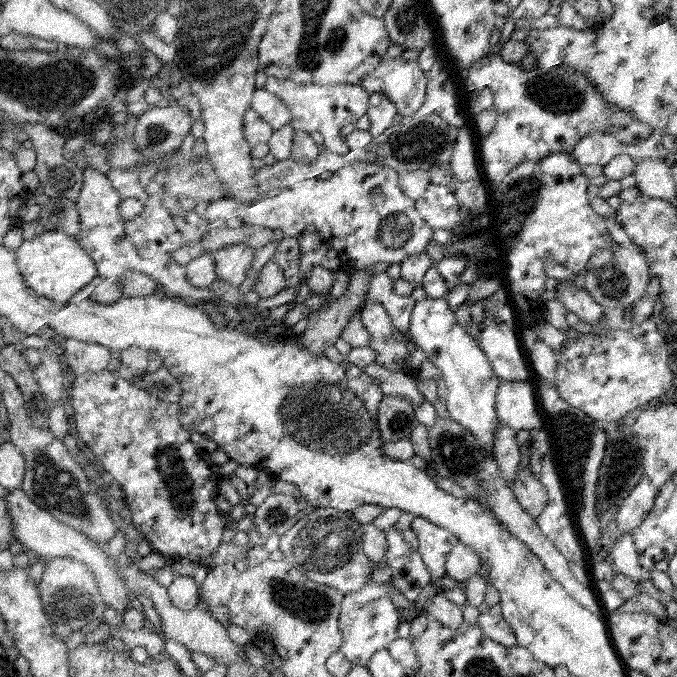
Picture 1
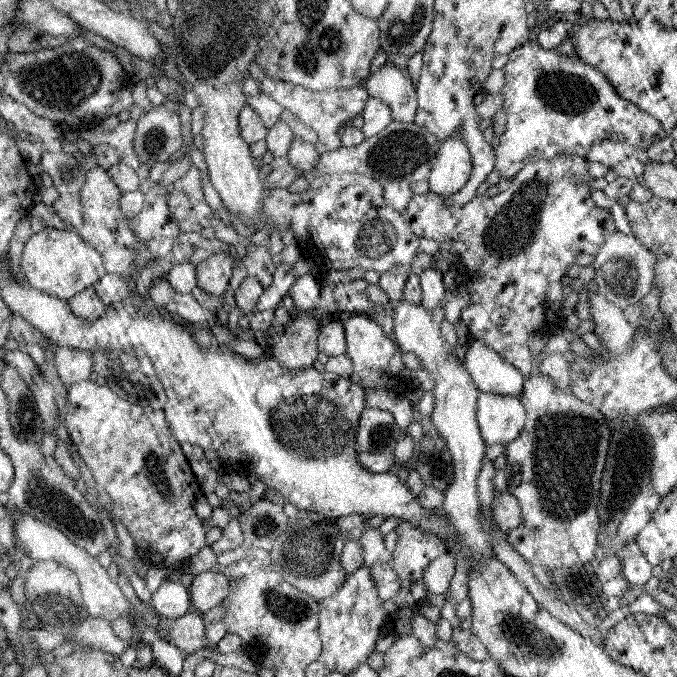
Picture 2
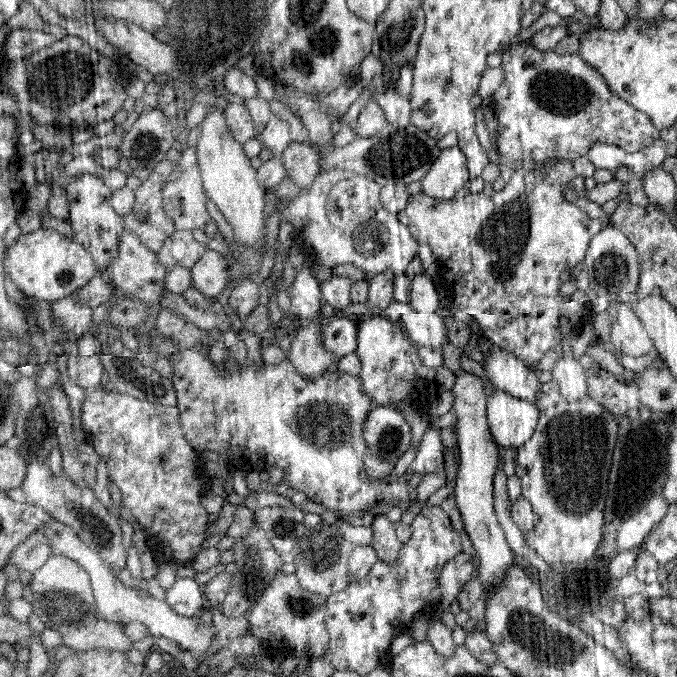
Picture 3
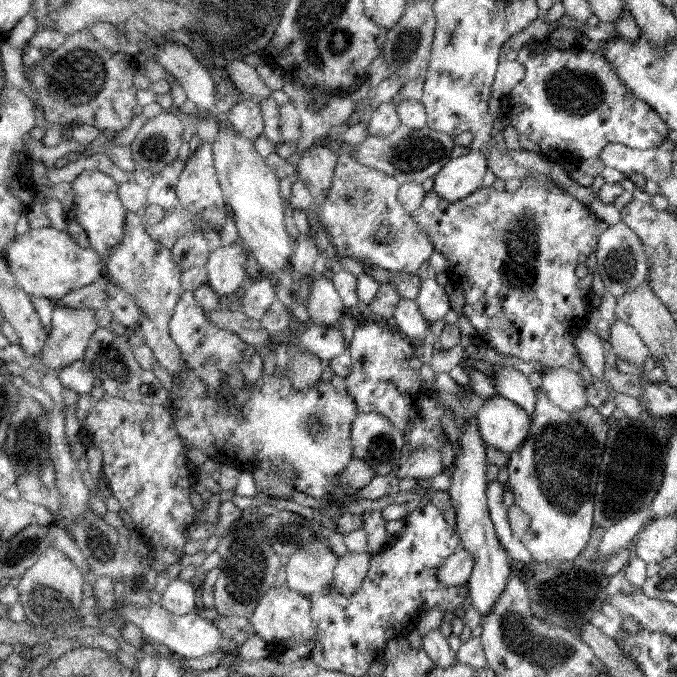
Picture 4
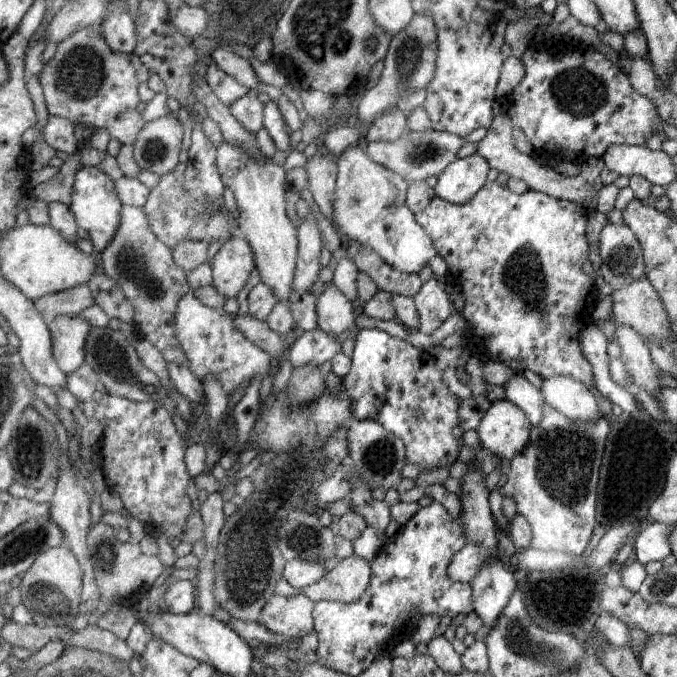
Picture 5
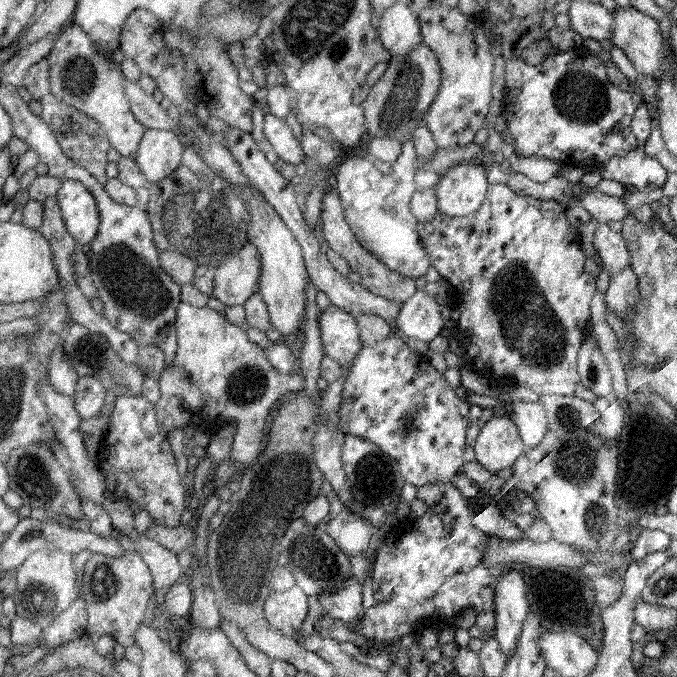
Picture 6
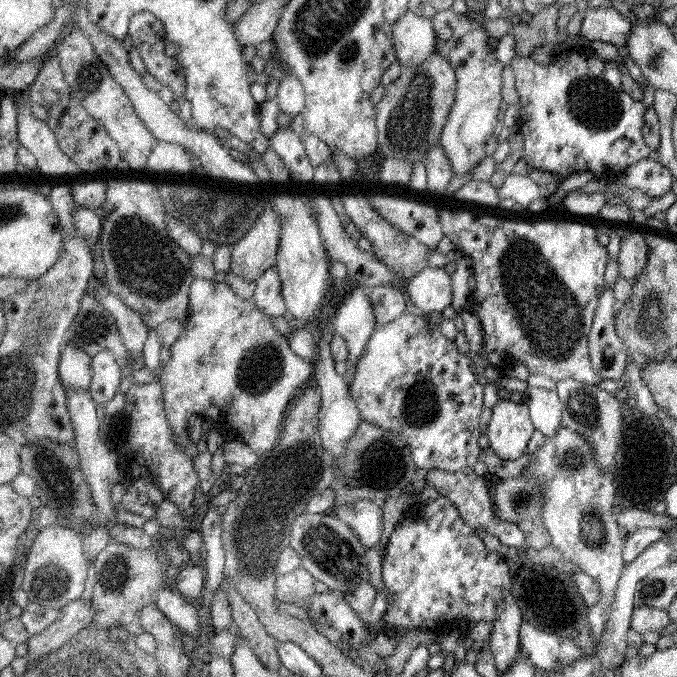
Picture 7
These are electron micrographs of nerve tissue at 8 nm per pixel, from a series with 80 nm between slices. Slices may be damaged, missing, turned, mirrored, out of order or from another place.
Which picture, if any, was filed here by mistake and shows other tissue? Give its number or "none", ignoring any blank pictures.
none

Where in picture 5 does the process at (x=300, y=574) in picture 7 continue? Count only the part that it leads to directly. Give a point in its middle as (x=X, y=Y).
(x=288, y=616)

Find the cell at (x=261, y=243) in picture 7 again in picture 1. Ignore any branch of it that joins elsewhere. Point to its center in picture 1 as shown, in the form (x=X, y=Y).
(x=234, y=263)

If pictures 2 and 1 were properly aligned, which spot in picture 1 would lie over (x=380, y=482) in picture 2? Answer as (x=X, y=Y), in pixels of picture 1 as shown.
(x=400, y=474)

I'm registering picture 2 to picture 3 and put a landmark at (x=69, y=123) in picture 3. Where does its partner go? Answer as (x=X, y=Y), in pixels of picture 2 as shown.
(x=79, y=122)

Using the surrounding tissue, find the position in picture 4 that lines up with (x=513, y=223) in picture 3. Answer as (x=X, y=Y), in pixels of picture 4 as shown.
(x=523, y=222)

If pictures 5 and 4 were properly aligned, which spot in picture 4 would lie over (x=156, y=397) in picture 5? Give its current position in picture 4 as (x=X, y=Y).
(x=156, y=397)

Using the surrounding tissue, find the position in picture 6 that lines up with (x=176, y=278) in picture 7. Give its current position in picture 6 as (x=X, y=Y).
(x=165, y=303)

